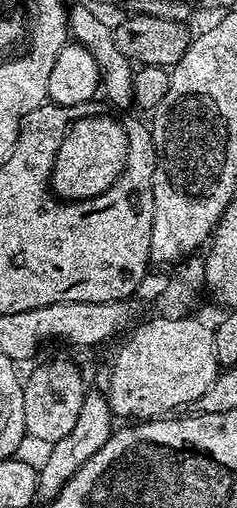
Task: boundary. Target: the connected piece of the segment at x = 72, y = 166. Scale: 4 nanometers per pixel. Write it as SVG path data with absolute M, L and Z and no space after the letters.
M99 113L81 118L69 126L51 170L52 194L64 202L79 202L99 196L124 171L128 160L128 135L122 122Z

